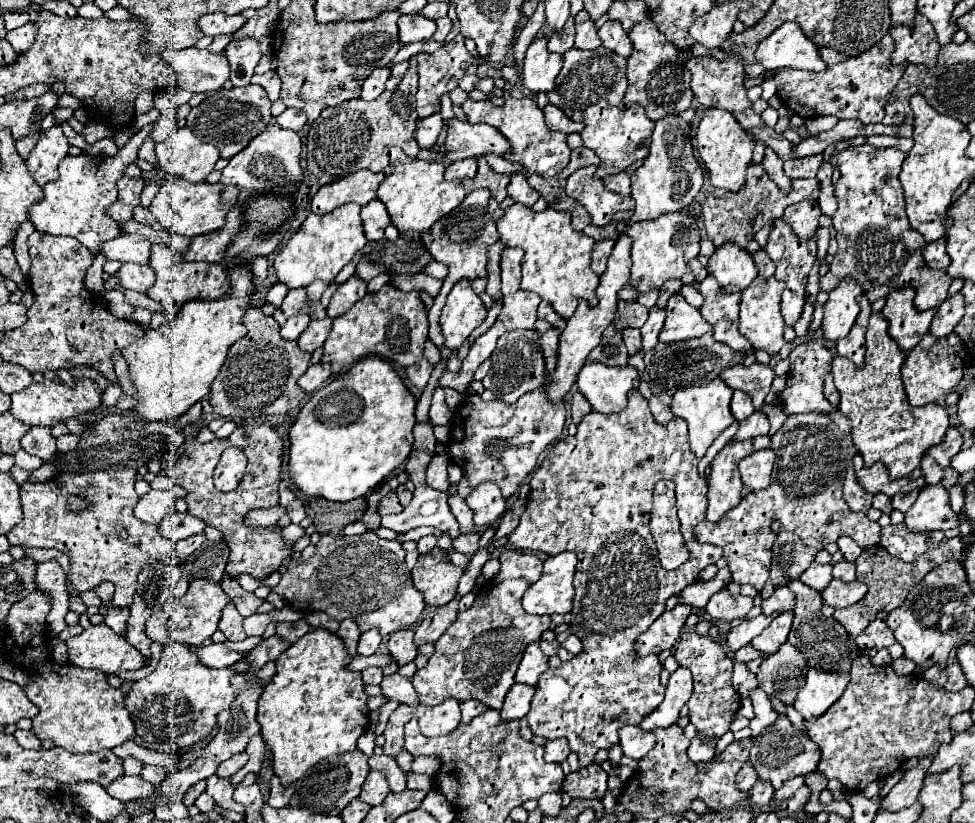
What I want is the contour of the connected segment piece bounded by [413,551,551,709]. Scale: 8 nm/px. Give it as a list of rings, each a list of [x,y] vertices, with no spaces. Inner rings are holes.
[[[503,551],[501,557],[501,571],[499,575],[493,579],[493,583],[485,585],[479,589],[477,593],[477,601],[473,603],[473,607],[469,607],[467,611],[461,611],[457,621],[447,629],[445,635],[441,635],[435,641],[435,653],[431,655],[429,663],[419,669],[413,677],[413,687],[419,693],[419,701],[425,705],[439,705],[445,699],[457,699],[467,701],[467,699],[477,699],[481,703],[485,703],[491,709],[501,709],[505,695],[509,693],[511,685],[515,683],[515,671],[521,663],[523,651],[529,643],[539,641],[543,631],[549,629],[551,617],[539,617],[539,629],[537,625],[533,627],[533,615],[525,613],[521,607],[521,597],[523,597],[528,587],[538,581],[543,573],[543,561],[533,555],[533,553],[521,553],[521,551]]]

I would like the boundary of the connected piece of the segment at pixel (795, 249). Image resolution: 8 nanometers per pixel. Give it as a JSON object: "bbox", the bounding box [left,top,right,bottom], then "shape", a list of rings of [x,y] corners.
{"bbox":[765,219,817,327],"shape":[[[777,219],[773,223],[773,231],[769,235],[769,241],[765,245],[765,251],[767,251],[767,255],[777,265],[775,277],[779,281],[785,281],[787,283],[787,287],[783,291],[783,301],[781,301],[781,315],[783,315],[785,325],[793,327],[799,321],[801,313],[803,313],[803,305],[805,305],[805,285],[807,285],[809,269],[813,267],[813,261],[817,261],[817,241],[815,241],[815,235],[809,237],[809,239],[799,239],[797,235],[793,235],[793,229],[783,219]]]}

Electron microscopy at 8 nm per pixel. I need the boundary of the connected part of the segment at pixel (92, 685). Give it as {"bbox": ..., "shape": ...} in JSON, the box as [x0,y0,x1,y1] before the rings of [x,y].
{"bbox":[5,591,135,753],"shape":[[[33,591],[29,597],[17,601],[9,615],[7,615],[7,639],[5,639],[5,653],[7,657],[17,663],[23,665],[25,663],[25,671],[31,679],[31,683],[25,687],[27,697],[39,707],[39,713],[33,717],[33,731],[37,733],[39,739],[51,739],[55,745],[71,751],[71,753],[95,753],[101,749],[113,749],[129,739],[135,737],[135,725],[129,717],[129,711],[123,705],[123,691],[121,689],[113,689],[107,683],[107,675],[101,671],[93,671],[93,669],[81,669],[75,665],[59,665],[51,659],[49,653],[49,645],[47,645],[47,617],[49,613],[49,599],[45,597],[45,593]]]}

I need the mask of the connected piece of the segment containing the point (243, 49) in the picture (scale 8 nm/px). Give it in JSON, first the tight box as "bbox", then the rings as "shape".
{"bbox":[225,37,261,87],"shape":[[[253,37],[245,39],[233,39],[225,47],[225,57],[231,63],[231,83],[235,87],[243,87],[251,83],[251,77],[255,73],[255,67],[261,59],[261,49],[259,41]]]}

